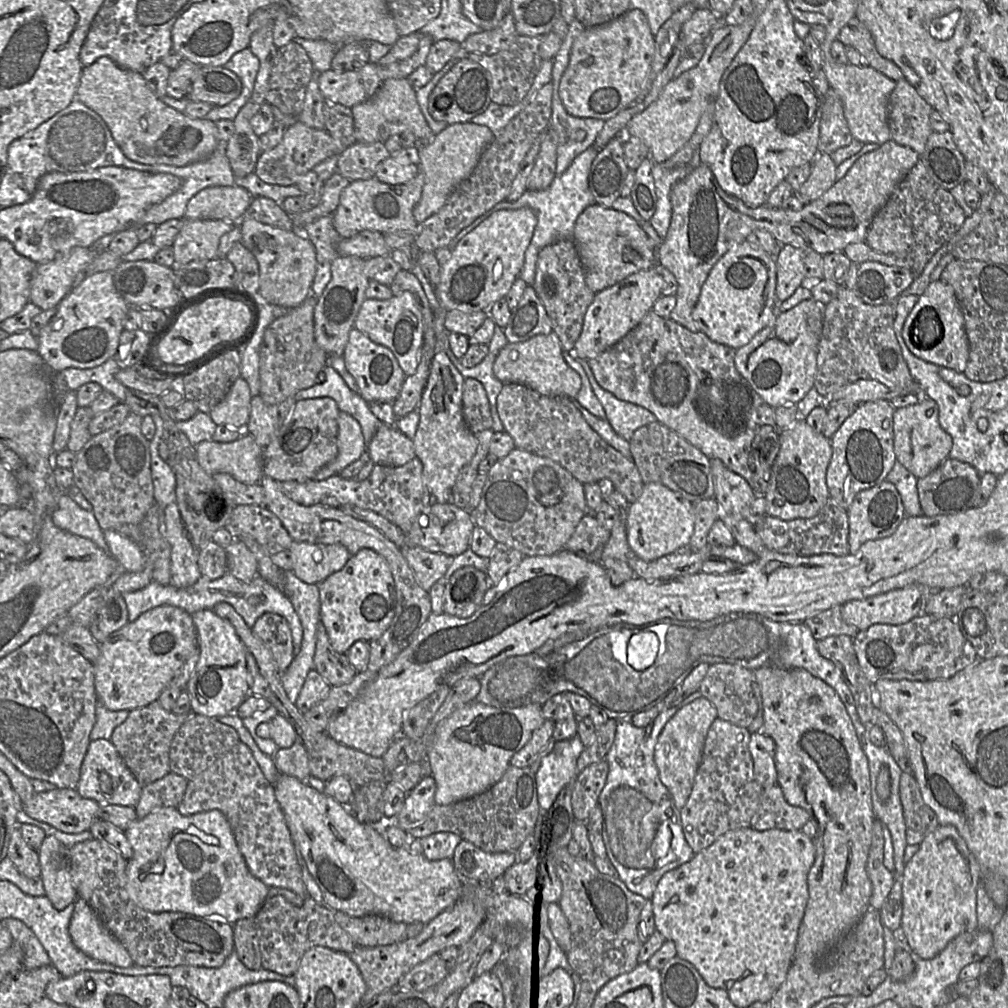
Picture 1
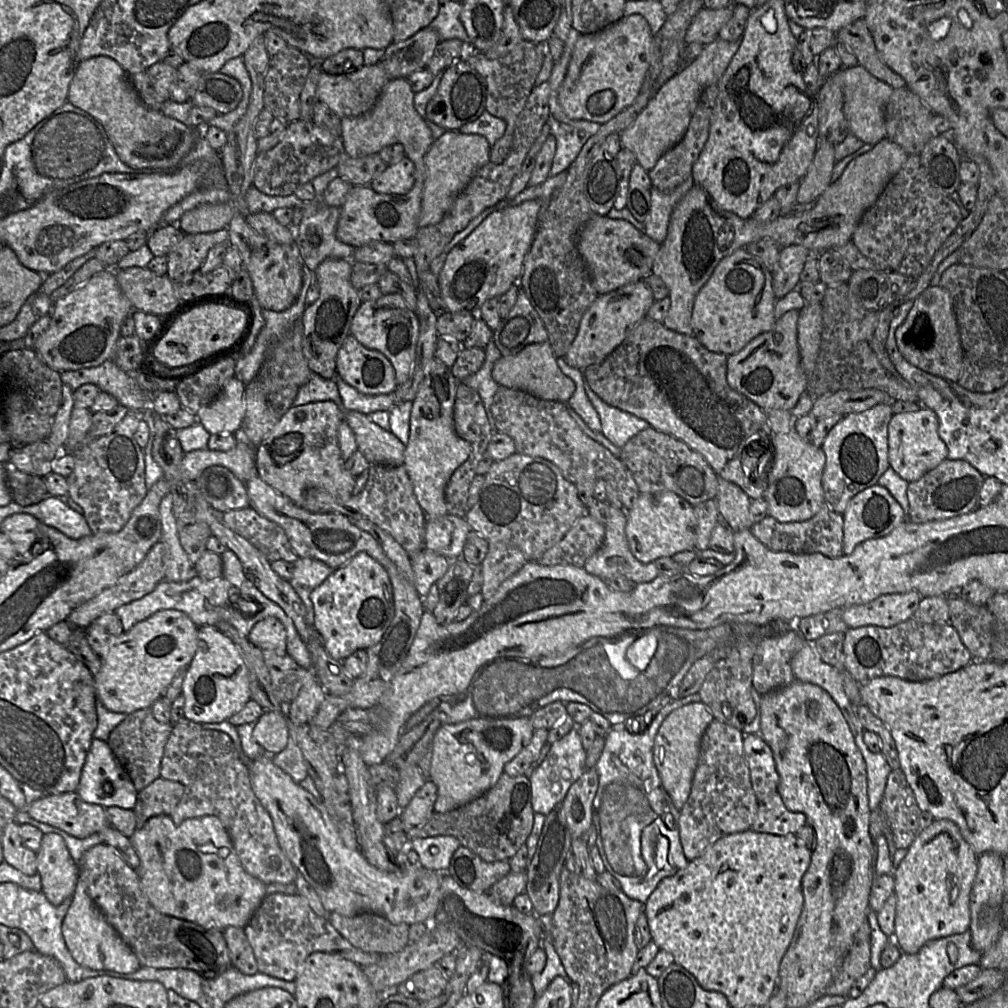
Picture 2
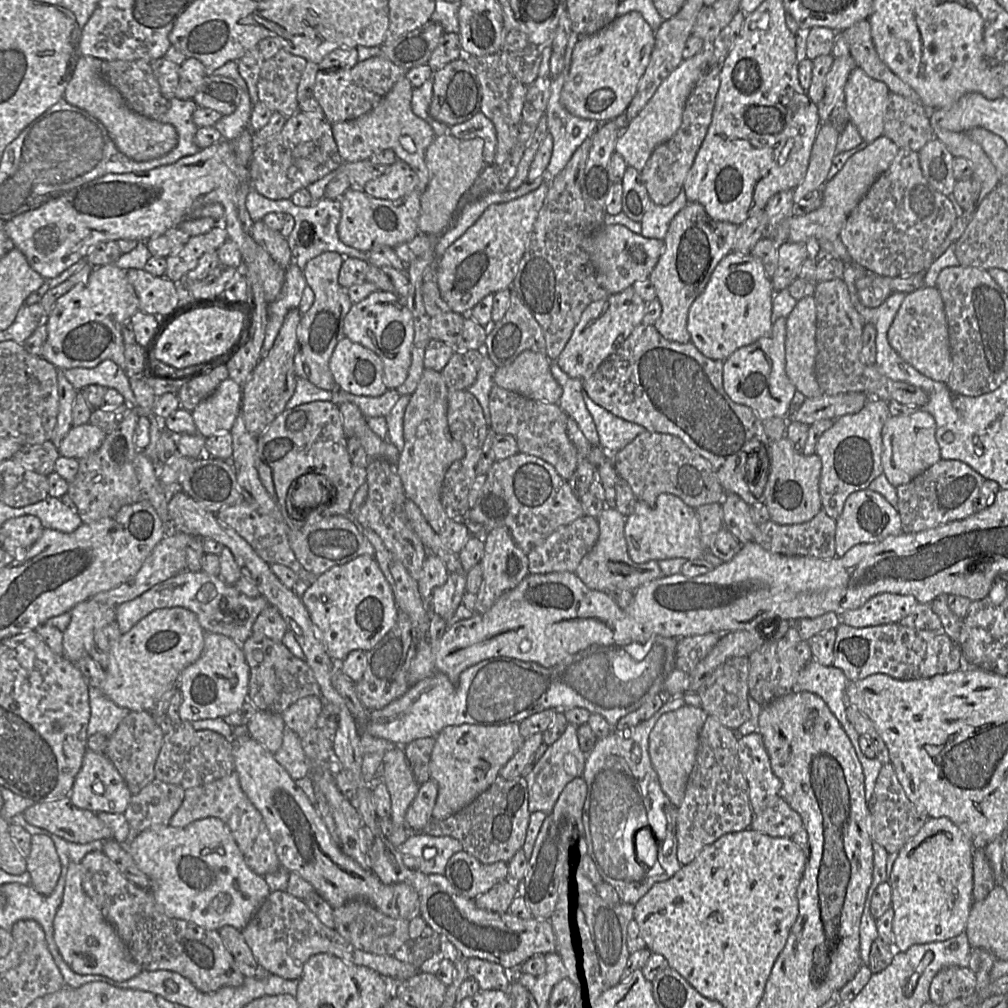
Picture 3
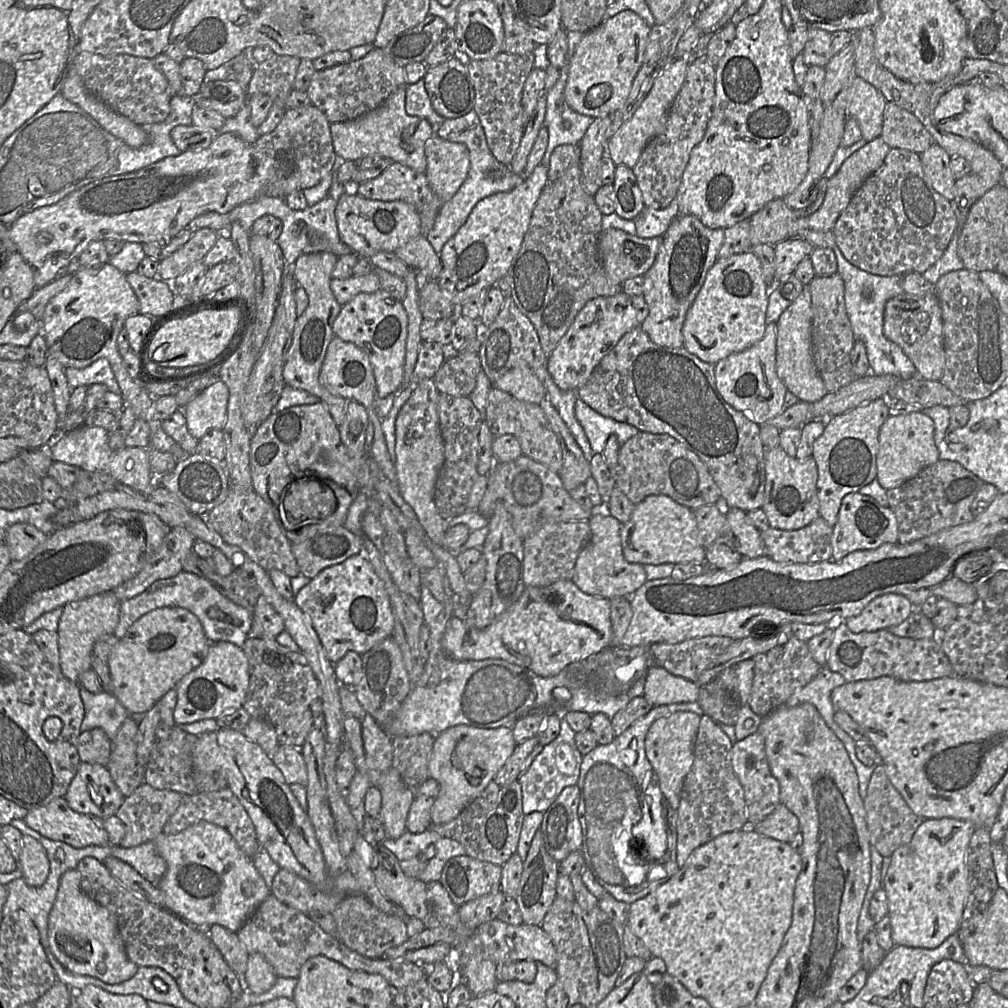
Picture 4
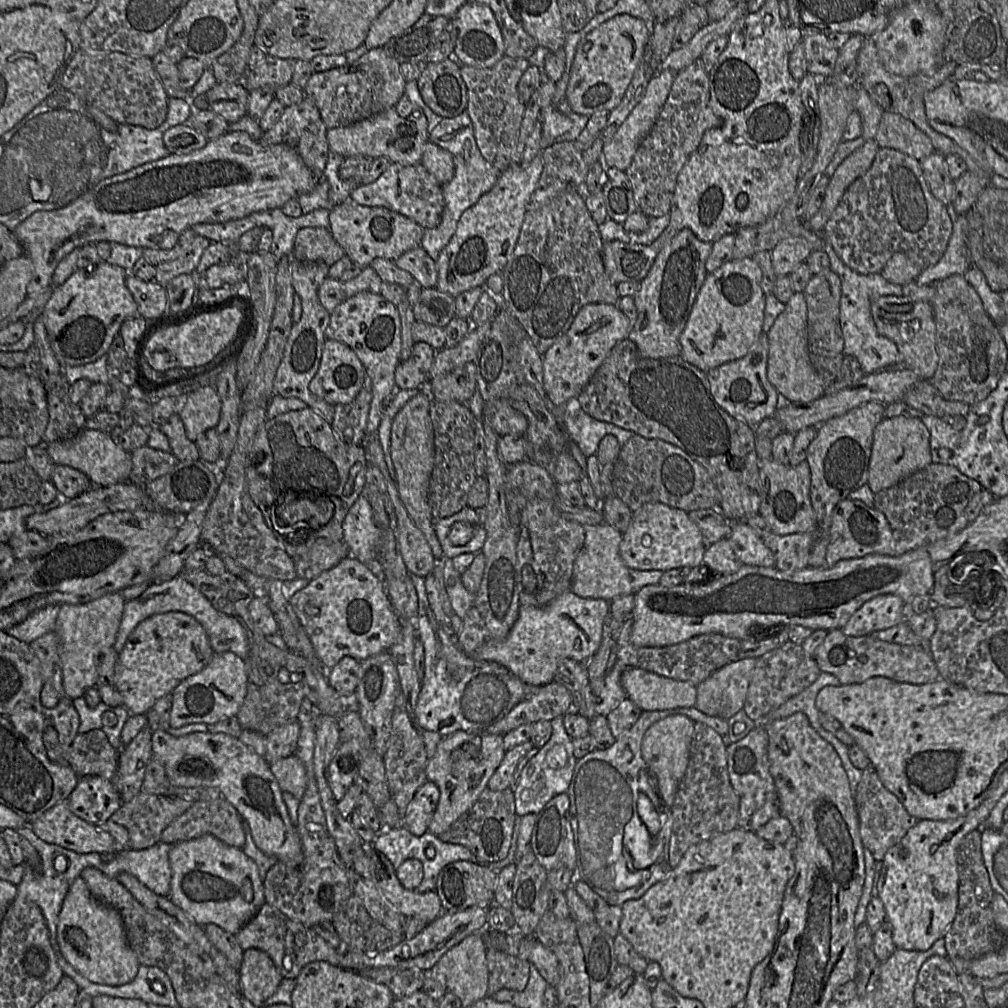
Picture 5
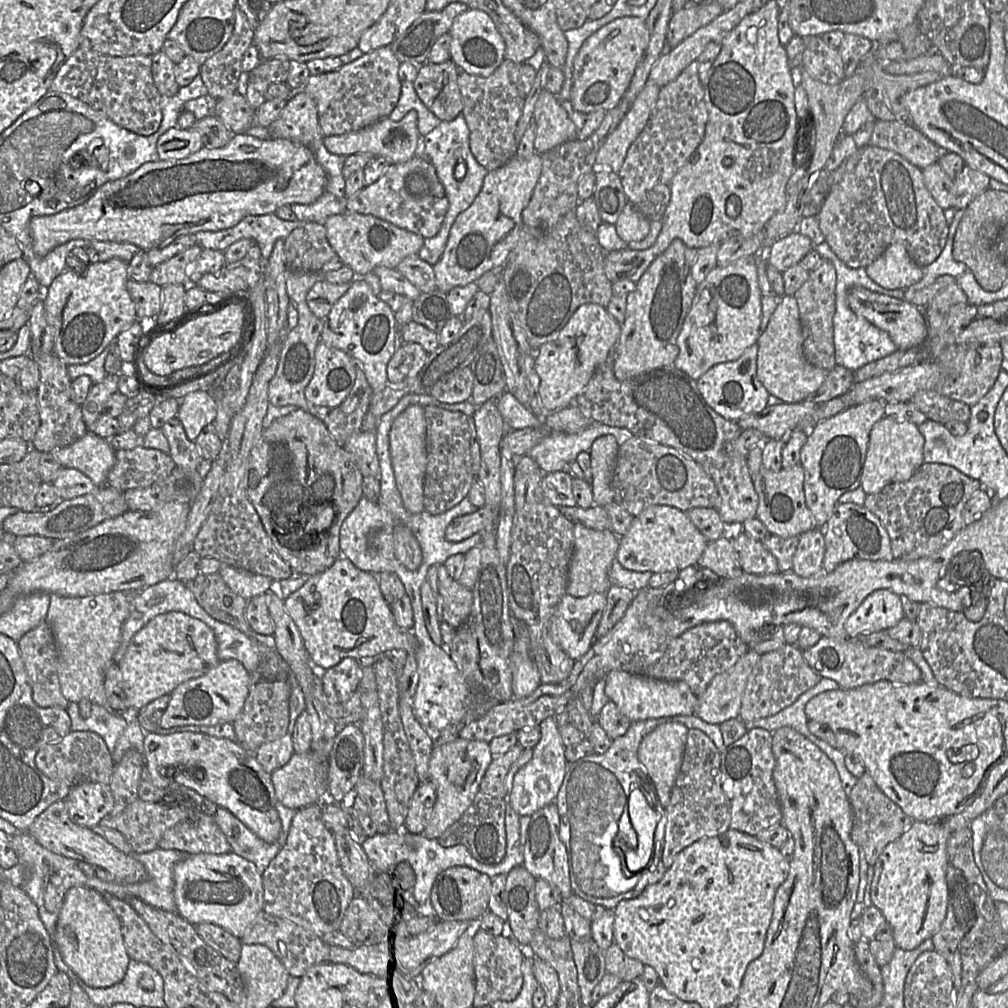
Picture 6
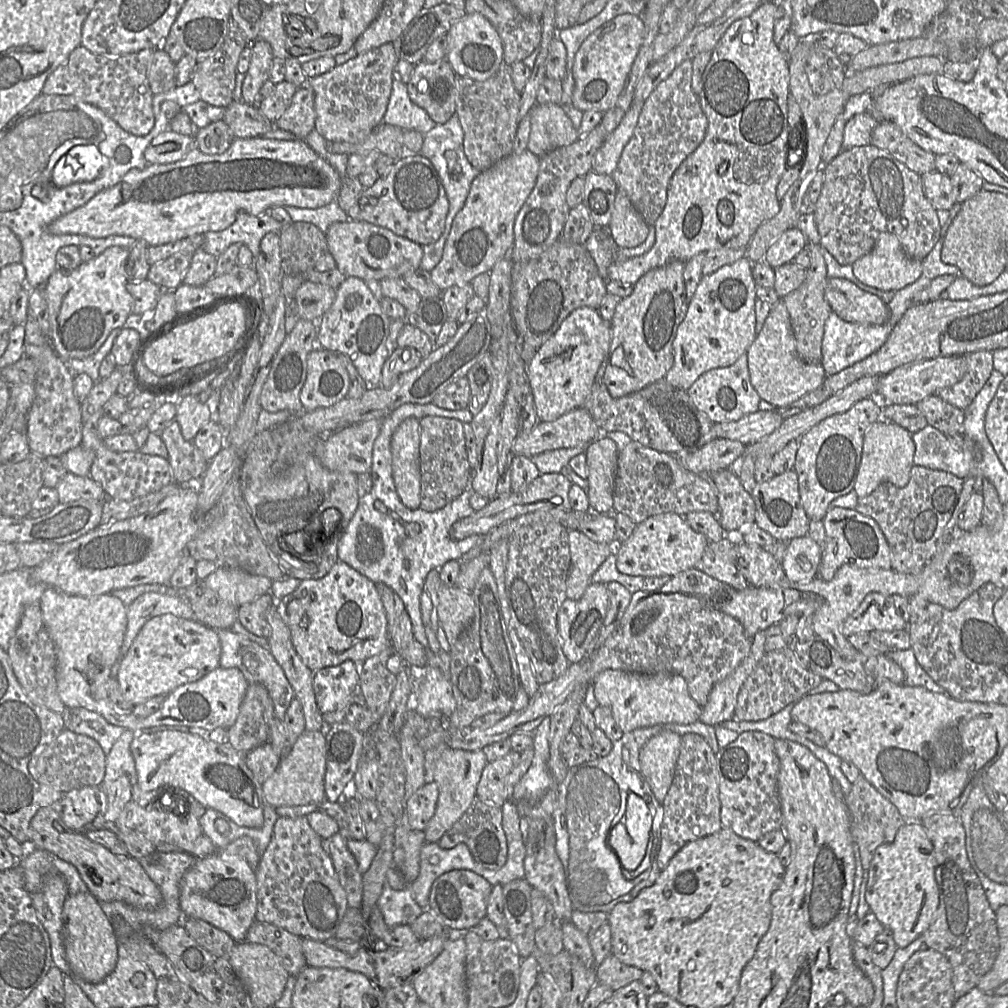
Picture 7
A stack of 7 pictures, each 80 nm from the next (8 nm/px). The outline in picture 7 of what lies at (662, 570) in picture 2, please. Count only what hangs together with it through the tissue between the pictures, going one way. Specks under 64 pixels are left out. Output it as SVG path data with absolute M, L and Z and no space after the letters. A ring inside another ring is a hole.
M569 530L571 565L566 581L566 596L580 599L592 577L605 559L616 549L616 544L597 543L579 530Z

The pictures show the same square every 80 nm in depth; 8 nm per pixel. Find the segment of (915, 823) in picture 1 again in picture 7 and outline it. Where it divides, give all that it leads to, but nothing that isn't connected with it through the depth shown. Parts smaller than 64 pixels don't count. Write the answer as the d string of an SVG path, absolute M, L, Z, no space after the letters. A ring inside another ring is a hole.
M862 775L853 783L851 792L844 798L850 813L850 833L860 851L861 863L864 870L868 870L875 850L884 843L890 843L900 827L905 825L905 819L897 807L886 799Z

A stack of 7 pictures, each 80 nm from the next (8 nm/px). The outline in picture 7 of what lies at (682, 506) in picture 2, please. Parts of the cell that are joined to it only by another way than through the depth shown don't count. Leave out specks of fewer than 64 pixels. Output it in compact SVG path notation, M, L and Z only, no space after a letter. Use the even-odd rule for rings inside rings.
M675 513L658 514L636 524L631 536L616 546L616 566L621 573L632 576L674 576L695 567L708 543L703 534L689 526L685 517Z

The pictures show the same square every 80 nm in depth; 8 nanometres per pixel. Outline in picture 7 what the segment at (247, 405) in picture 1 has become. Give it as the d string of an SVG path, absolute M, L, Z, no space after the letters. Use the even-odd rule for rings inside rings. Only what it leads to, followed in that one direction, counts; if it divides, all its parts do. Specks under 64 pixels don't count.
M187 395L179 400L175 420L186 441L192 442L202 426L214 418L211 404L202 403L196 395Z

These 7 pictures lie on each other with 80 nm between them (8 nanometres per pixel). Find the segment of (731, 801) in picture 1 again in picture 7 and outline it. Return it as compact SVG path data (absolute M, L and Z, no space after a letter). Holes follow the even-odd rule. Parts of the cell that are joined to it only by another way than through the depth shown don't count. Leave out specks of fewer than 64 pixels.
M695 733L682 736L674 779L662 805L664 812L657 855L661 870L688 842L715 834L723 828L716 754L702 736Z

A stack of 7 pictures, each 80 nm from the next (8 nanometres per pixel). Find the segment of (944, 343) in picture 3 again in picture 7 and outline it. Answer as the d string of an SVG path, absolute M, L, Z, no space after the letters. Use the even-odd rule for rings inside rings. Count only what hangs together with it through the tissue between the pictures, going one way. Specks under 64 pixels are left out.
M828 278L824 295L832 312L844 321L881 325L889 318L885 302L846 279Z

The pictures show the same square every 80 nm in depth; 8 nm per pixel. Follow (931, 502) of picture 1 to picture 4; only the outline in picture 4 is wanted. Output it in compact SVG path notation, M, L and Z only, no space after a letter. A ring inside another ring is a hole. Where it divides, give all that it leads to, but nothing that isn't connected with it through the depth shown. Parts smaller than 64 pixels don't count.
M938 460L898 487L886 490L887 506L897 519L897 542L905 545L974 519L970 506L984 481L961 464Z

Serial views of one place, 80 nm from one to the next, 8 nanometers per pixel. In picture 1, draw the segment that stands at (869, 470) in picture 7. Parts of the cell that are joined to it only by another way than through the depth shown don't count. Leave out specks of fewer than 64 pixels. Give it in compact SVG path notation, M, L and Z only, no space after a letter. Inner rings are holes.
M924 396L914 405L895 410L893 415L893 444L896 461L916 478L926 477L947 459L952 443L951 436L939 424L939 410L934 400Z

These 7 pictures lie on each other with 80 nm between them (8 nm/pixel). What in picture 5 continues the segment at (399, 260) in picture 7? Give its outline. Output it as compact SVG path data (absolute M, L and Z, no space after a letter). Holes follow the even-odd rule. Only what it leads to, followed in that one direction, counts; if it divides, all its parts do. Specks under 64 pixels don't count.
M348 198L329 213L329 231L352 263L368 266L375 258L395 261L400 255L420 246L424 229L414 220L385 207L364 206Z

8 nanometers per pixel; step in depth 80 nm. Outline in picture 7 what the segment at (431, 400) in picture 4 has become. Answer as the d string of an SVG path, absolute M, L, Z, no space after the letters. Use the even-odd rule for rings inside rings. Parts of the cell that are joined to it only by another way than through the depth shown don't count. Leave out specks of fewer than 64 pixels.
M415 417L407 418L394 431L390 448L397 494L401 502L413 510L420 508L419 446L420 420Z

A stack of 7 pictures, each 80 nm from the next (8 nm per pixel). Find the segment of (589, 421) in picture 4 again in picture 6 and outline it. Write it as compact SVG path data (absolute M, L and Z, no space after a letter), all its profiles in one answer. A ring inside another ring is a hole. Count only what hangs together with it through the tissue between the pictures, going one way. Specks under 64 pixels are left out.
M592 421L580 433L549 433L528 455L546 474L558 471L566 472L569 471L570 464L576 460L580 453L589 452L593 442L606 435L613 436L619 447L633 437L633 434L627 429Z

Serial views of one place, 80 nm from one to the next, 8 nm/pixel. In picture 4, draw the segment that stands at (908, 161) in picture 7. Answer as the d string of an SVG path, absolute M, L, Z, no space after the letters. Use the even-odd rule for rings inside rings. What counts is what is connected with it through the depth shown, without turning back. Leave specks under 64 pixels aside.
M886 102L880 137L891 149L906 149L918 154L922 154L933 143L930 133L915 115L891 102Z

